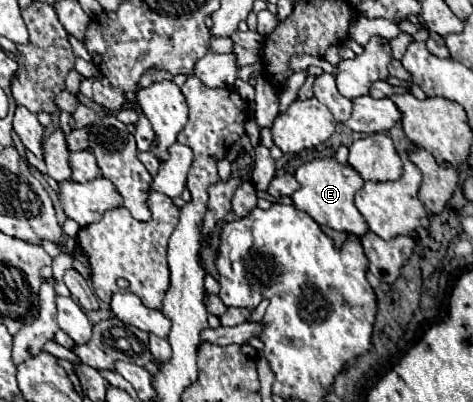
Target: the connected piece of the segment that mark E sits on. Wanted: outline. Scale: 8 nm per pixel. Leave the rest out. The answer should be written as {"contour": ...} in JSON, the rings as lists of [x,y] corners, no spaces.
{"contour":[[[333,156],[327,158],[315,158],[303,166],[297,168],[295,180],[299,182],[299,190],[291,196],[297,210],[307,212],[313,216],[321,226],[329,226],[333,230],[341,232],[353,232],[357,236],[363,236],[367,232],[367,222],[361,216],[361,212],[353,204],[355,192],[363,186],[363,178],[351,168],[339,164]]]}

